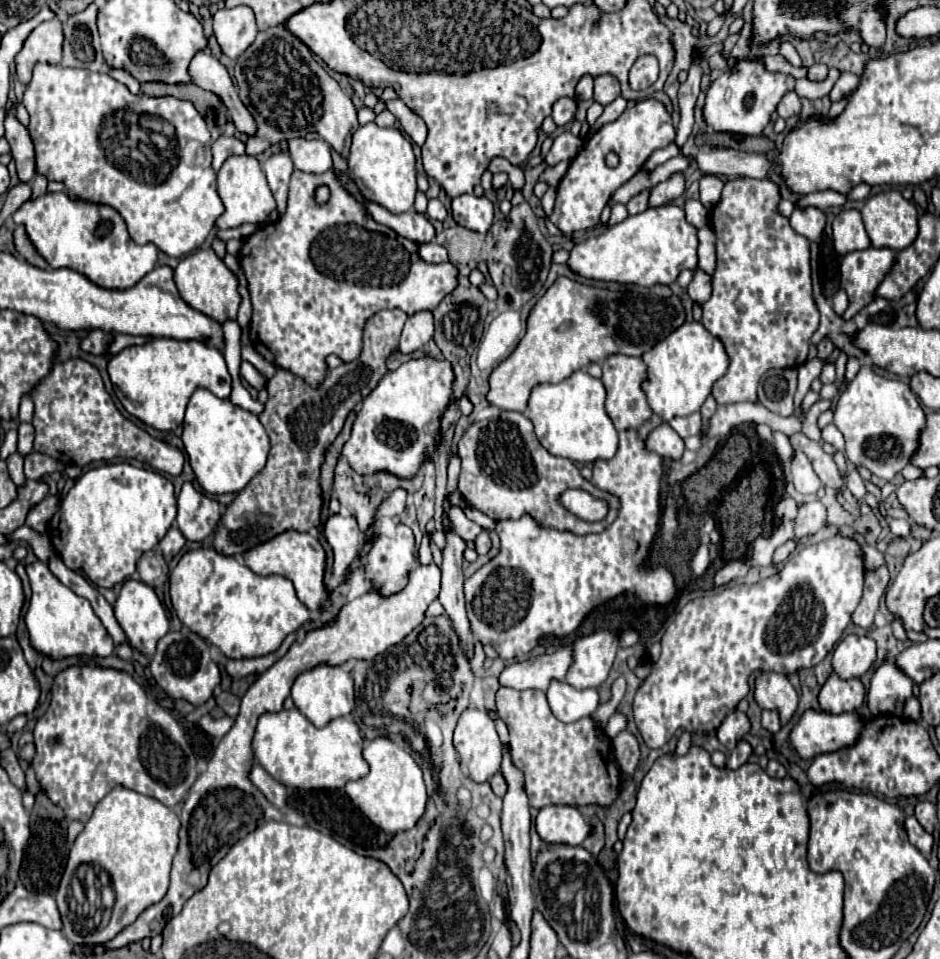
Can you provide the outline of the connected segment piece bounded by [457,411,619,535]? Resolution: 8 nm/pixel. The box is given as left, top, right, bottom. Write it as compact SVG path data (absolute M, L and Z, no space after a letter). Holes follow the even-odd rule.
M503 411L499 417L489 417L483 421L473 423L465 435L461 437L459 445L457 445L459 457L461 457L461 475L459 475L459 491L465 497L465 501L473 507L479 509L481 513L489 515L495 521L503 521L503 519L517 519L523 515L529 515L537 521L537 525L541 527L551 527L551 529L559 529L559 531L569 531L573 535L589 535L589 533L603 533L615 519L619 513L619 497L615 497L609 491L601 491L597 489L593 483L589 483L587 479L581 477L579 469L575 467L573 461L563 459L563 457L555 457L551 455L535 437L533 433L533 423L517 411ZM565 489L585 489L597 497L603 497L609 501L609 515L605 521L599 523L585 523L579 521L575 515L567 513L559 503L557 497L565 491Z

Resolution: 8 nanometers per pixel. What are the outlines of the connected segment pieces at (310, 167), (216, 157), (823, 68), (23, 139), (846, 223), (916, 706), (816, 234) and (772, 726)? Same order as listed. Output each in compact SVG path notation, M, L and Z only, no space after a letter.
M293 139L289 141L289 155L295 167L305 173L325 173L333 169L331 147L323 139Z
M221 135L221 137L213 143L213 169L219 171L219 167L221 167L231 155L241 155L241 153L245 153L245 145L243 145L239 139Z
M815 63L807 71L809 81L823 81L825 77L827 77L827 65L823 65L823 63Z
M15 111L7 113L7 119L5 119L5 139L11 145L11 155L13 155L13 161L17 163L19 181L29 183L35 177L33 141L31 141L31 135L29 135L27 127L23 127L15 119Z
M845 209L833 219L833 243L839 255L871 245L857 209Z
M915 695L909 697L909 701L905 701L903 715L905 715L907 719L911 719L911 721L917 721L917 723L923 721L923 717L921 717L921 703L919 703L919 699L917 699Z
M817 207L795 209L789 221L791 221L793 231L803 235L809 241L817 241L821 237L821 233L823 233L823 227L825 227L825 215Z
M763 711L761 723L769 733L779 733L779 729L781 729L781 721L779 721L779 713L777 711Z

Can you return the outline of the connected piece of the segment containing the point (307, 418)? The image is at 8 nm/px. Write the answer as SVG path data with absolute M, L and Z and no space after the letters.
M383 309L367 319L363 331L361 357L329 369L319 387L311 387L305 379L277 367L275 375L267 381L269 401L259 415L271 439L271 451L265 469L231 501L223 511L217 531L213 535L213 549L221 555L241 555L289 529L299 533L311 531L321 525L323 491L319 485L321 465L327 447L339 435L347 413L369 395L381 377L387 373L385 361L397 349L401 329L407 315L401 309Z

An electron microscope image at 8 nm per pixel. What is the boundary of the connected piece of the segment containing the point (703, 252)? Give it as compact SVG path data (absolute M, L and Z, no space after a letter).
M709 225L699 229L699 267L713 275L715 269L715 235Z

